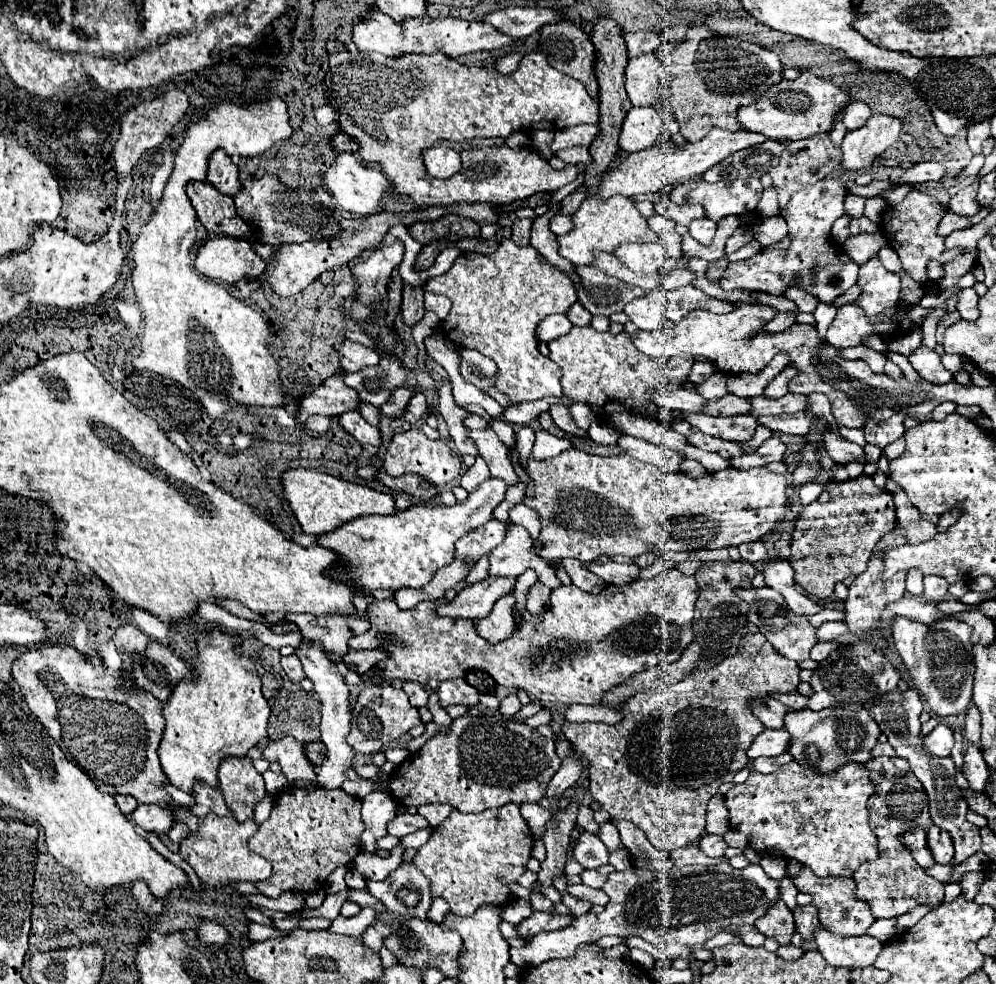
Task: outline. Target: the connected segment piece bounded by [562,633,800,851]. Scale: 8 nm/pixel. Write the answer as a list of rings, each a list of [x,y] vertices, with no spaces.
[[[748,633],[740,641],[738,653],[724,659],[720,665],[704,673],[692,673],[692,677],[664,689],[644,691],[632,697],[622,709],[624,719],[620,723],[564,723],[562,733],[572,743],[574,751],[590,761],[590,793],[602,809],[608,811],[612,819],[632,821],[646,833],[654,847],[674,851],[700,841],[706,827],[704,815],[708,801],[718,793],[722,783],[732,781],[734,775],[746,767],[746,749],[754,737],[764,731],[764,725],[756,721],[748,703],[754,697],[766,697],[774,691],[796,693],[800,683],[798,673],[798,663],[782,657],[762,633]]]

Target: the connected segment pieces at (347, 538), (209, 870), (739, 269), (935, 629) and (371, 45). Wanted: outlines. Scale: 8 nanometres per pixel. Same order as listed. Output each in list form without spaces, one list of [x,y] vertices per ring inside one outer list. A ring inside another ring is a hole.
[[[490,477],[484,483],[480,483],[478,489],[468,493],[464,503],[456,503],[452,507],[412,505],[404,511],[396,511],[394,515],[362,515],[362,517],[356,517],[354,521],[346,521],[338,529],[318,537],[320,547],[326,547],[340,557],[336,565],[330,567],[326,573],[330,579],[354,585],[356,589],[362,589],[362,591],[370,591],[370,589],[394,589],[396,591],[402,587],[422,587],[432,579],[432,573],[436,573],[436,569],[448,565],[454,559],[454,543],[460,537],[464,537],[466,533],[474,531],[476,527],[492,519],[492,511],[496,509],[496,505],[504,501],[506,489],[508,485],[502,479]]]
[[[208,813],[200,825],[196,835],[188,835],[180,843],[180,857],[196,871],[200,881],[208,883],[210,887],[226,887],[228,881],[250,881],[256,883],[260,879],[268,879],[272,865],[258,853],[248,849],[248,839],[258,831],[258,823],[254,817],[246,819],[244,823],[236,821],[232,813],[218,817],[216,813]]]
[[[822,179],[816,185],[806,185],[800,187],[790,201],[784,207],[782,217],[788,223],[788,235],[792,239],[788,249],[768,249],[768,253],[758,253],[746,261],[738,261],[738,263],[728,263],[724,275],[720,277],[720,285],[722,289],[750,289],[750,291],[764,291],[770,295],[784,295],[788,287],[798,285],[804,291],[808,291],[810,295],[814,295],[818,301],[826,301],[832,303],[838,295],[842,295],[844,291],[848,291],[856,281],[858,281],[858,265],[852,261],[844,252],[843,247],[837,244],[830,238],[831,229],[834,221],[838,217],[844,215],[844,195],[846,195],[846,187],[844,181],[840,179]],[[811,271],[816,271],[816,276],[811,276]]]
[[[894,617],[892,621],[892,637],[902,663],[920,695],[939,716],[963,714],[971,701],[976,667],[970,633],[972,627],[954,617],[944,617],[930,625],[906,617]]]
[[[372,7],[366,11],[366,17],[352,27],[352,41],[356,43],[358,51],[378,51],[382,55],[396,57],[400,53],[436,53],[442,51],[448,57],[458,57],[464,53],[474,53],[474,51],[492,51],[500,49],[504,45],[510,45],[514,39],[496,31],[488,23],[480,21],[464,21],[456,17],[414,17],[414,19],[404,19],[404,21],[394,21],[392,17],[380,13],[380,9]]]

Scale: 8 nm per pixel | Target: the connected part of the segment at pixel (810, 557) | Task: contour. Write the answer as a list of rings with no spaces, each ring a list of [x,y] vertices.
[[[866,473],[856,479],[842,483],[830,481],[824,485],[820,497],[808,507],[802,507],[790,541],[792,553],[788,561],[800,591],[826,601],[832,597],[836,583],[844,581],[848,575],[864,573],[878,541],[896,527],[894,511],[892,495],[886,489],[876,487]]]

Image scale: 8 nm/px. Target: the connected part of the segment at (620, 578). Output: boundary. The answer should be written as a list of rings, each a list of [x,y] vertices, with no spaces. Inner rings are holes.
[[[604,561],[604,563],[584,563],[584,567],[612,585],[626,585],[626,583],[632,583],[634,579],[638,579],[636,565],[622,565],[616,561]]]

